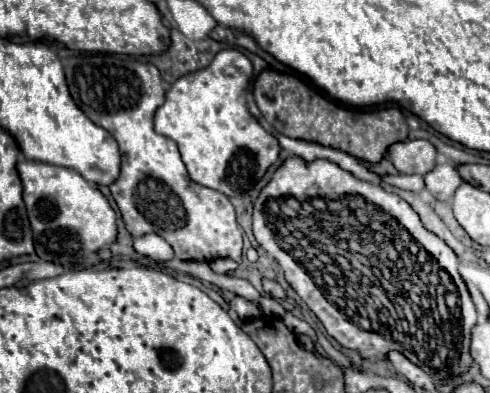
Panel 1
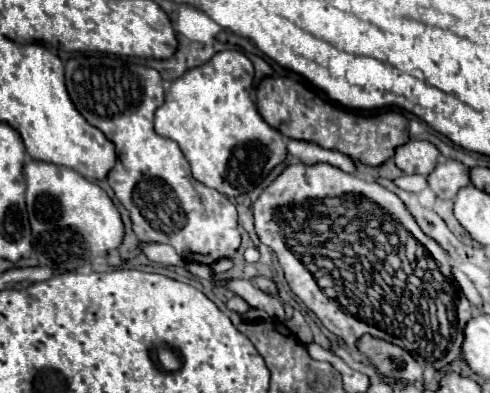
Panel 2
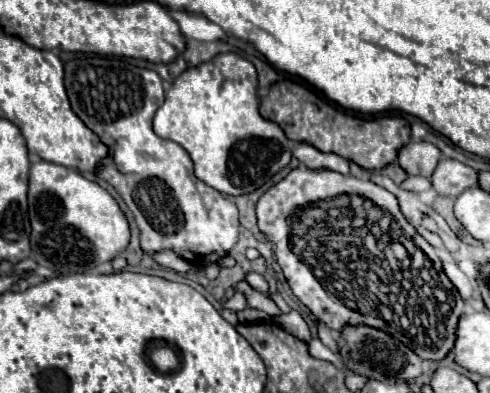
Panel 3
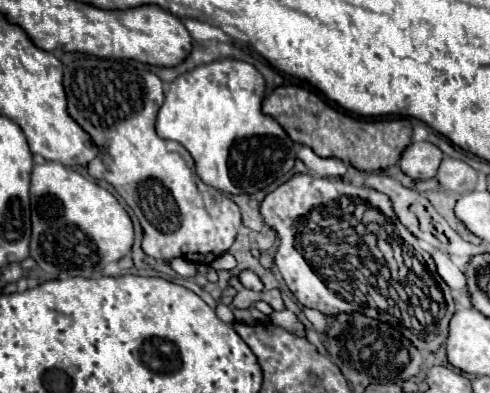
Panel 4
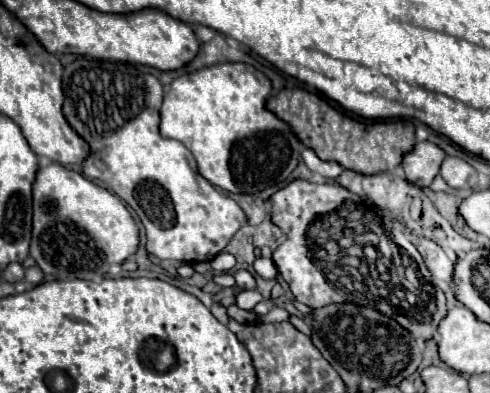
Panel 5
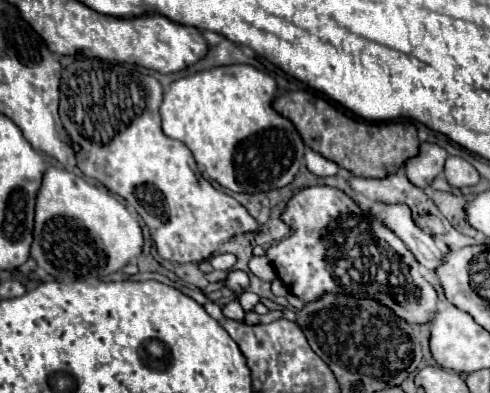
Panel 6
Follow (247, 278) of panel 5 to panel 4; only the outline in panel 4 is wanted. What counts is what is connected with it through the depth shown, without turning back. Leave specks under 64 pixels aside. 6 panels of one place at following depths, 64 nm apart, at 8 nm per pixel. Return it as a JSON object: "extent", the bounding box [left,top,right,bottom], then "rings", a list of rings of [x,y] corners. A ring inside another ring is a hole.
{"extent":[240,270,264,292],"rings":[[[244,270],[244,272],[240,272],[240,282],[246,286],[246,288],[250,288],[250,290],[254,290],[254,292],[262,292],[264,290],[264,284],[262,284],[262,280],[254,274],[254,272],[250,272],[250,270]]]}

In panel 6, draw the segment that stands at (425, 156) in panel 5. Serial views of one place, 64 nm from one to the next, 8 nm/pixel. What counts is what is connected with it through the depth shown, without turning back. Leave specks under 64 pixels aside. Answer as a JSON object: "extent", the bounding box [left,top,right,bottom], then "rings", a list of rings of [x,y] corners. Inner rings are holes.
{"extent":[404,142,448,188],"rings":[[[422,142],[418,156],[410,158],[404,164],[404,170],[406,170],[408,180],[412,184],[416,184],[418,188],[430,186],[432,180],[442,172],[446,158],[448,158],[448,154],[446,154],[444,148],[440,148],[438,144]]]}

